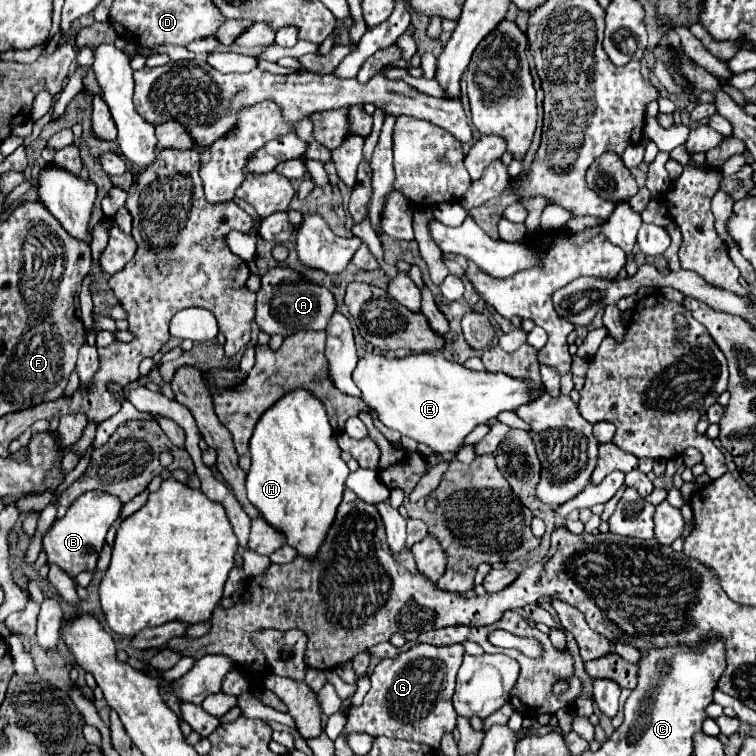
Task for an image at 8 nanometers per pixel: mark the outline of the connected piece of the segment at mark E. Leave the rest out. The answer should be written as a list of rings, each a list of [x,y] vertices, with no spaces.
[[[412,353],[404,359],[386,359],[384,355],[362,355],[354,373],[354,383],[362,391],[362,399],[376,409],[380,421],[400,431],[402,435],[412,437],[418,443],[428,445],[434,453],[458,453],[464,445],[466,435],[480,423],[488,423],[492,417],[498,417],[504,409],[516,409],[532,401],[532,381],[530,379],[512,379],[504,373],[476,373],[466,369],[460,363],[448,361],[440,353]]]

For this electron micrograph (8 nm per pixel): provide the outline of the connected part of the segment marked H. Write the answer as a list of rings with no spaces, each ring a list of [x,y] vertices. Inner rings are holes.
[[[290,391],[278,399],[256,423],[250,439],[252,465],[246,477],[246,491],[262,517],[286,535],[286,543],[304,557],[316,555],[336,507],[342,501],[344,481],[350,473],[342,461],[336,433],[328,423],[324,405],[310,391]]]

